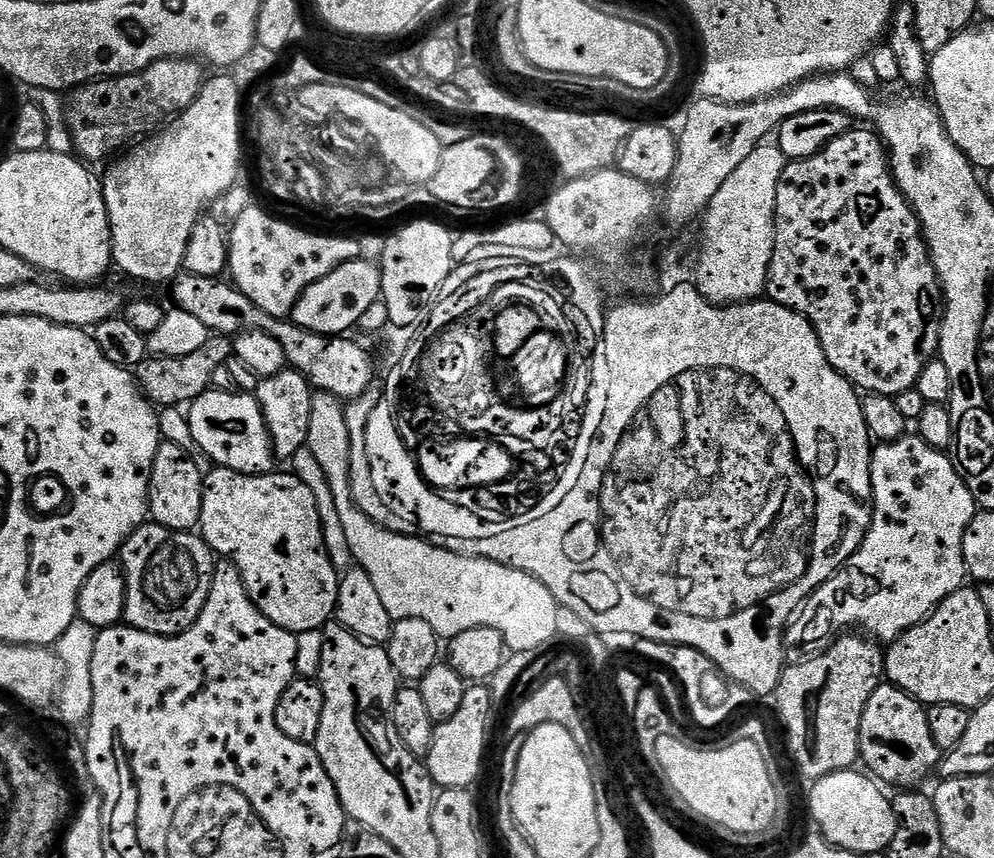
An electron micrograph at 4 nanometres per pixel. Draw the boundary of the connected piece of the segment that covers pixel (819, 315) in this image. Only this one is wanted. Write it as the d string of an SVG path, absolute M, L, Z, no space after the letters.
M857 127L834 138L834 142L830 142L810 158L789 160L782 170L782 178L776 187L776 237L768 271L766 296L774 303L786 306L807 318L818 334L818 342L830 366L841 372L861 393L894 398L916 386L918 374L922 374L922 370L940 351L940 320L944 316L944 292L940 289L940 279L928 252L924 232L920 229L920 219L917 218L916 211L908 205L908 200L900 193L900 188L892 177L892 165L883 140L871 127L860 127L864 128Z

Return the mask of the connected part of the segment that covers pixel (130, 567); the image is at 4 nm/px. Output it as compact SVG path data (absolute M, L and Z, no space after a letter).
M145 522L120 547L118 563L128 584L123 623L150 634L176 636L198 618L210 594L218 560L203 536L195 531L179 532Z

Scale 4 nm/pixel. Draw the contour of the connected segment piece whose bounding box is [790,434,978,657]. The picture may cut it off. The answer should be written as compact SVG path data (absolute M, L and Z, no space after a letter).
M905 434L902 439L889 444L877 443L872 449L872 521L868 527L868 533L864 535L864 540L858 546L856 553L844 563L844 567L835 572L826 583L808 597L791 625L791 639L792 636L796 639L797 646L804 651L803 655L809 657L824 651L845 630L859 630L877 641L891 642L897 640L902 633L913 628L915 624L921 624L943 600L950 598L950 594L965 587L968 567L964 565L962 542L966 538L966 526L970 526L977 511L977 502L970 494L966 482L960 476L960 469L956 467L953 457L948 452L934 450L934 446L927 444L919 434Z

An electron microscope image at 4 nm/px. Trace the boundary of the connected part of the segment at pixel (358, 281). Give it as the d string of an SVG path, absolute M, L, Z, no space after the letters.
M357 258L338 266L326 278L314 282L298 298L298 302L292 307L291 321L302 326L308 332L329 338L340 338L351 328L355 329L360 323L362 314L374 302L381 299L380 295L380 265L372 264L365 258Z

